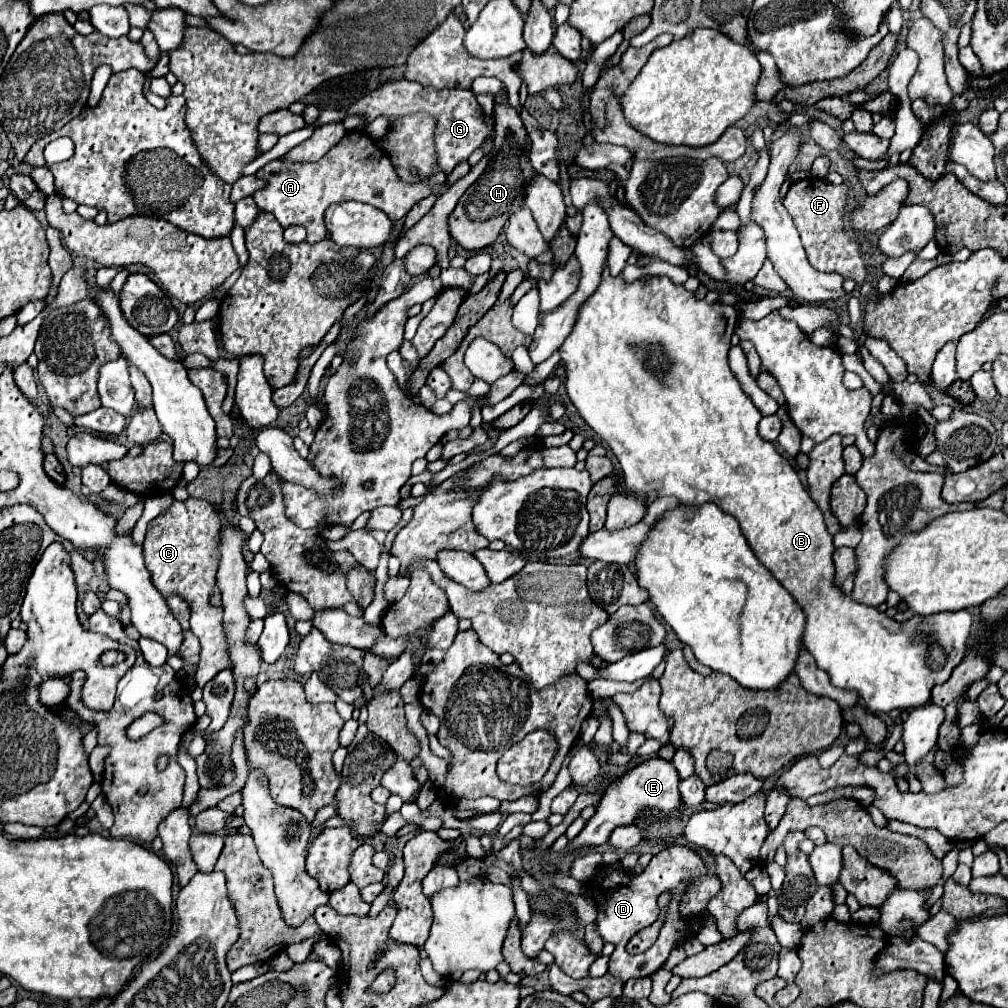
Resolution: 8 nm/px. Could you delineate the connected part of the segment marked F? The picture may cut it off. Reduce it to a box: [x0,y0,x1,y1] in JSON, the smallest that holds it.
[783,177,867,285]

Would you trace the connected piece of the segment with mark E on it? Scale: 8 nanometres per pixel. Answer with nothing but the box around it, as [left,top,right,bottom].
[569,757,679,849]

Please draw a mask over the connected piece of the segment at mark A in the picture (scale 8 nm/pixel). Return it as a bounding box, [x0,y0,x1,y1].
[253,131,431,243]

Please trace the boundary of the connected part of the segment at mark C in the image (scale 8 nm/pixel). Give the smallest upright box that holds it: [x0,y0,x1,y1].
[143,497,231,687]

